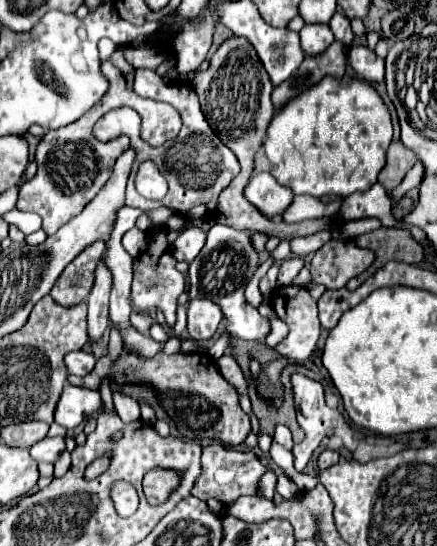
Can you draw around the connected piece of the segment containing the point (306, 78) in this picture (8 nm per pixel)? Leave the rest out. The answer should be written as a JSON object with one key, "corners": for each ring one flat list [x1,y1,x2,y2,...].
{"corners":[[333,41,329,45,329,49,323,51,321,55,305,57,305,61,299,65,299,69,287,81,283,81,281,85,277,85,273,89,271,101,273,101,275,111,279,111,285,103,295,99,299,93,317,85,327,75,341,79,345,75,345,69,347,69,347,65,345,65,345,57,343,57,343,43,339,43,339,41]]}

